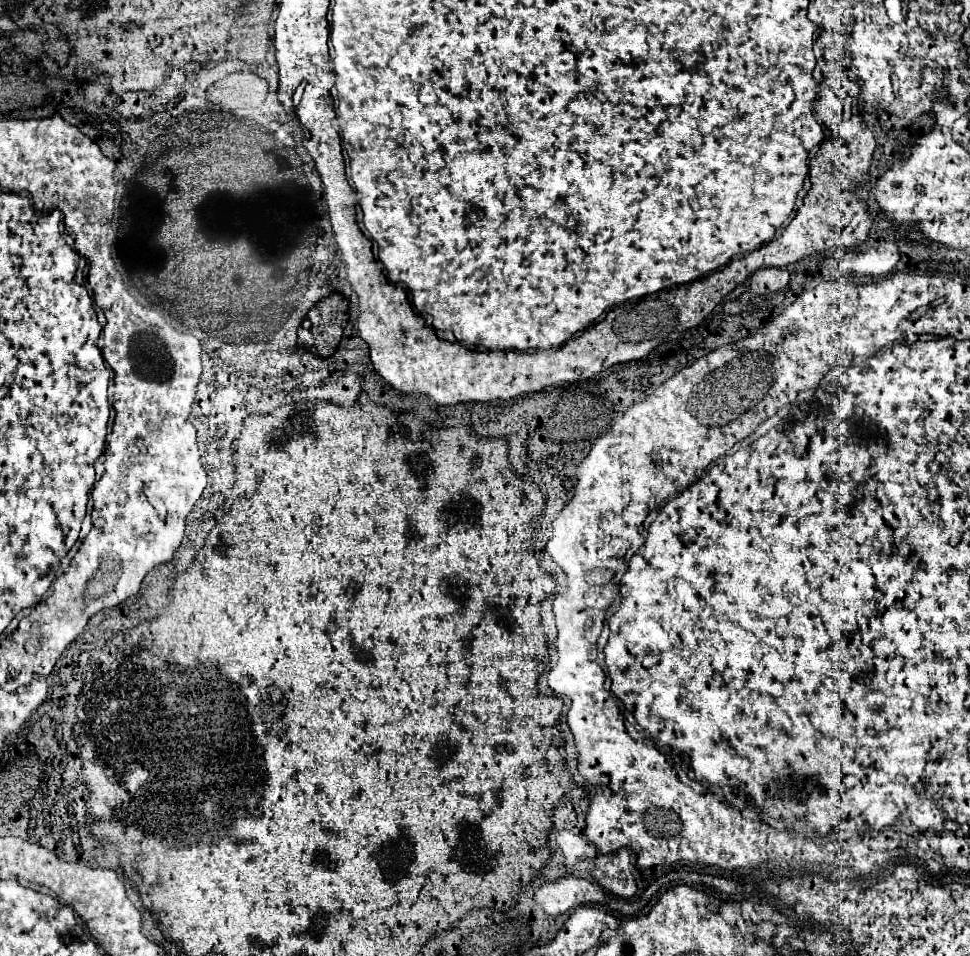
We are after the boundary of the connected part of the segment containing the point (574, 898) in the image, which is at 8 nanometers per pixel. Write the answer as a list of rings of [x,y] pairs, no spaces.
[[[567,876],[553,882],[543,884],[535,892],[535,902],[551,916],[559,916],[567,912],[569,908],[577,908],[583,904],[583,892],[585,892],[585,880]]]

